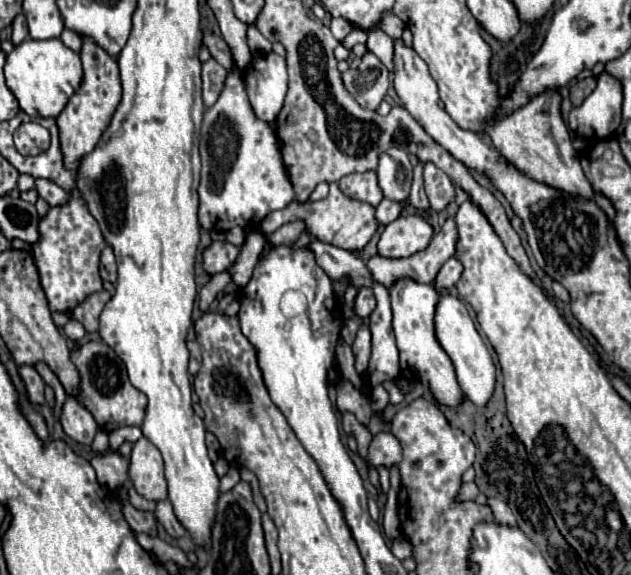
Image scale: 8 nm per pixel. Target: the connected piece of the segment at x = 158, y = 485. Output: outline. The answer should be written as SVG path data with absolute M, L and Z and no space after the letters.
M139 438L131 450L129 478L135 490L147 500L165 500L167 498L167 482L163 476L163 458L159 450L147 440Z

